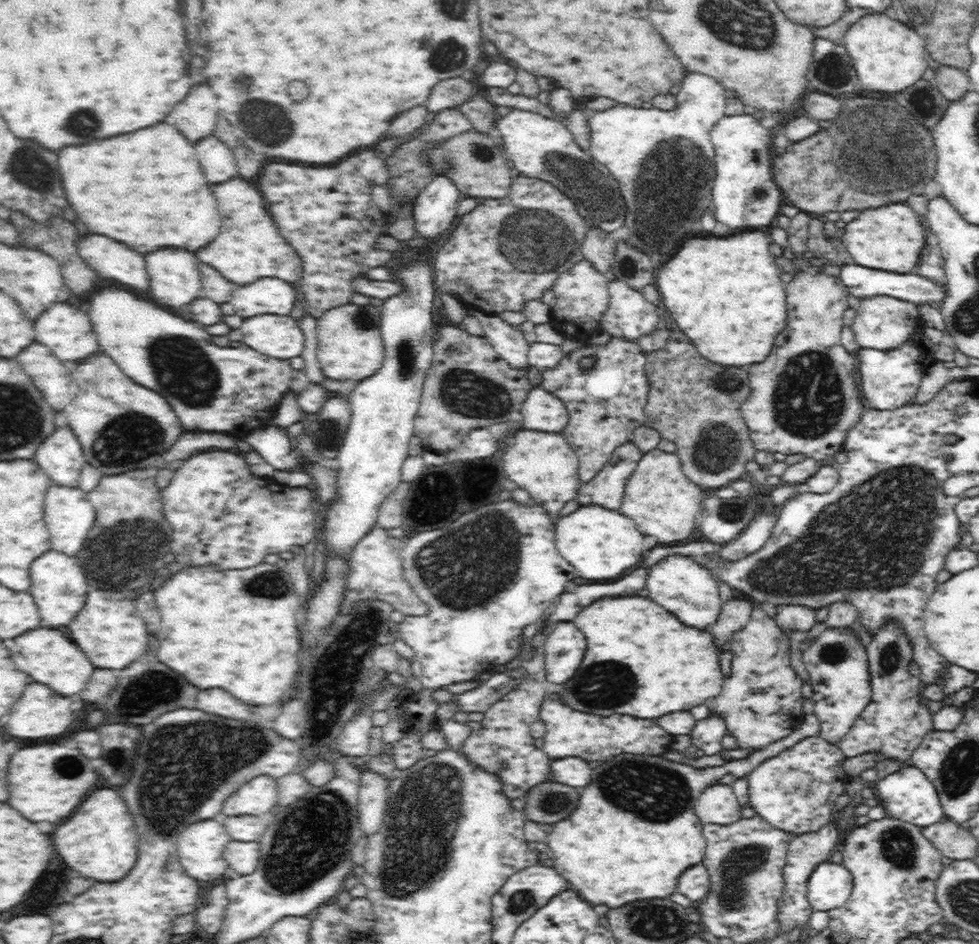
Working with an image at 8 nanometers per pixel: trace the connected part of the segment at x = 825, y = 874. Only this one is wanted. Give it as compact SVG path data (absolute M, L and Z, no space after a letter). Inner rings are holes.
M826 861L811 872L807 880L807 899L813 910L832 911L852 894L853 879L844 863Z

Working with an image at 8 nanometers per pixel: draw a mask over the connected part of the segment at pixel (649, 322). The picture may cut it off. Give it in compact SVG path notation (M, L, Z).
M622 279L609 280L610 302L602 317L602 328L610 334L638 338L654 330L660 320L656 305L646 300L642 292Z

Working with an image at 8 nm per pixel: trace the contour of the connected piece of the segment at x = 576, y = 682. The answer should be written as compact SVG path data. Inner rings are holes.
M606 596L588 606L586 614L578 614L574 624L586 634L588 646L576 676L558 692L562 702L574 710L602 716L620 712L636 719L656 720L669 712L689 711L721 691L724 675L720 671L721 651L716 647L714 633L707 628L698 630L686 626L676 615L670 616L670 612L646 596Z

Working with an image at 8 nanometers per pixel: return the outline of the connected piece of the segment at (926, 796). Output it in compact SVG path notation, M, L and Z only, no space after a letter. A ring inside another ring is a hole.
M910 764L881 778L873 784L880 804L888 817L897 818L919 827L929 827L945 814L934 783L928 779L920 768Z

